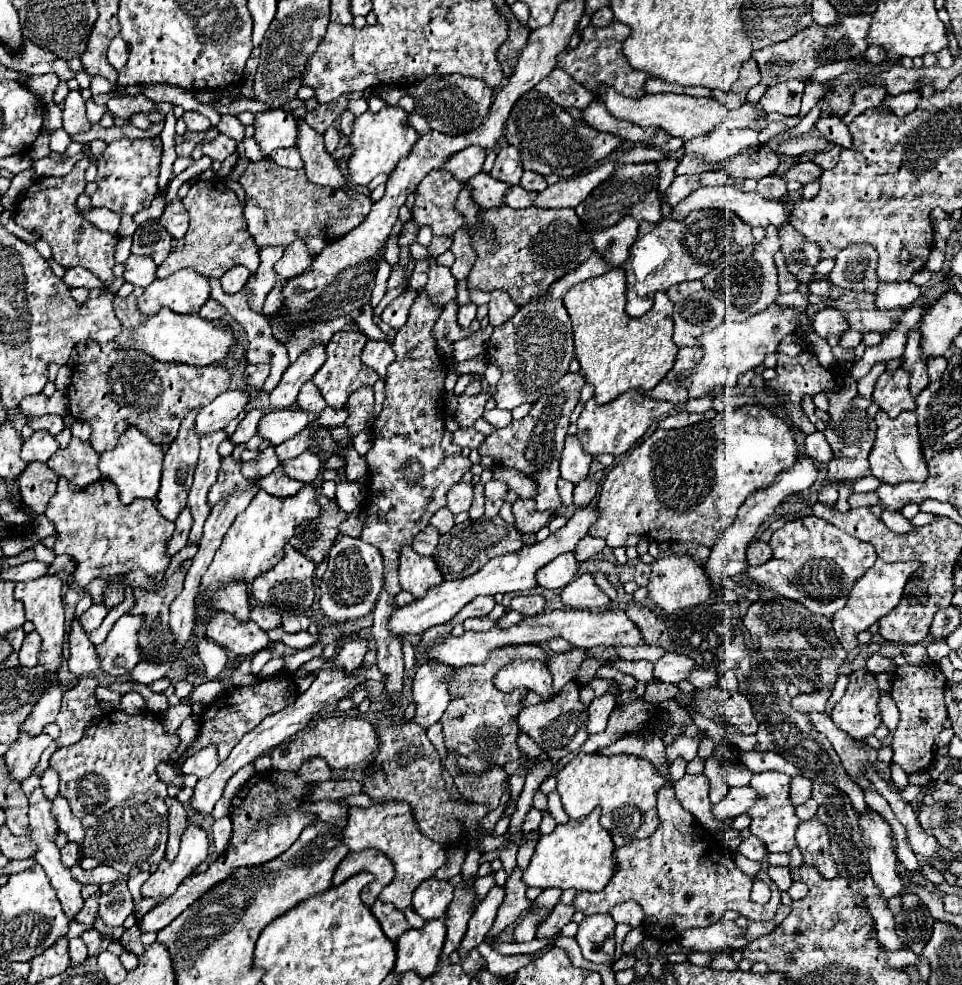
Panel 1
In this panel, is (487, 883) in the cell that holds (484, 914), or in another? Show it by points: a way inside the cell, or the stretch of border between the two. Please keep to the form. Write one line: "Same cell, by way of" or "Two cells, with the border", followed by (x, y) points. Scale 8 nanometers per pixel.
Two cells, with the border (472, 912), (475, 912), (477, 905), (496, 886)

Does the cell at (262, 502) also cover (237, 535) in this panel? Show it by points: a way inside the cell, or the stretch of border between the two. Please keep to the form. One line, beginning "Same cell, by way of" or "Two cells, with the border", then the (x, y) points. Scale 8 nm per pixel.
Same cell, by way of (249, 520)

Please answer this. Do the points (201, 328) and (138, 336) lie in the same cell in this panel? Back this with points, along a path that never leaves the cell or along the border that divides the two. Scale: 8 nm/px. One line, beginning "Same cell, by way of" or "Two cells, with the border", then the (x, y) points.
Same cell, by way of (170, 335)

